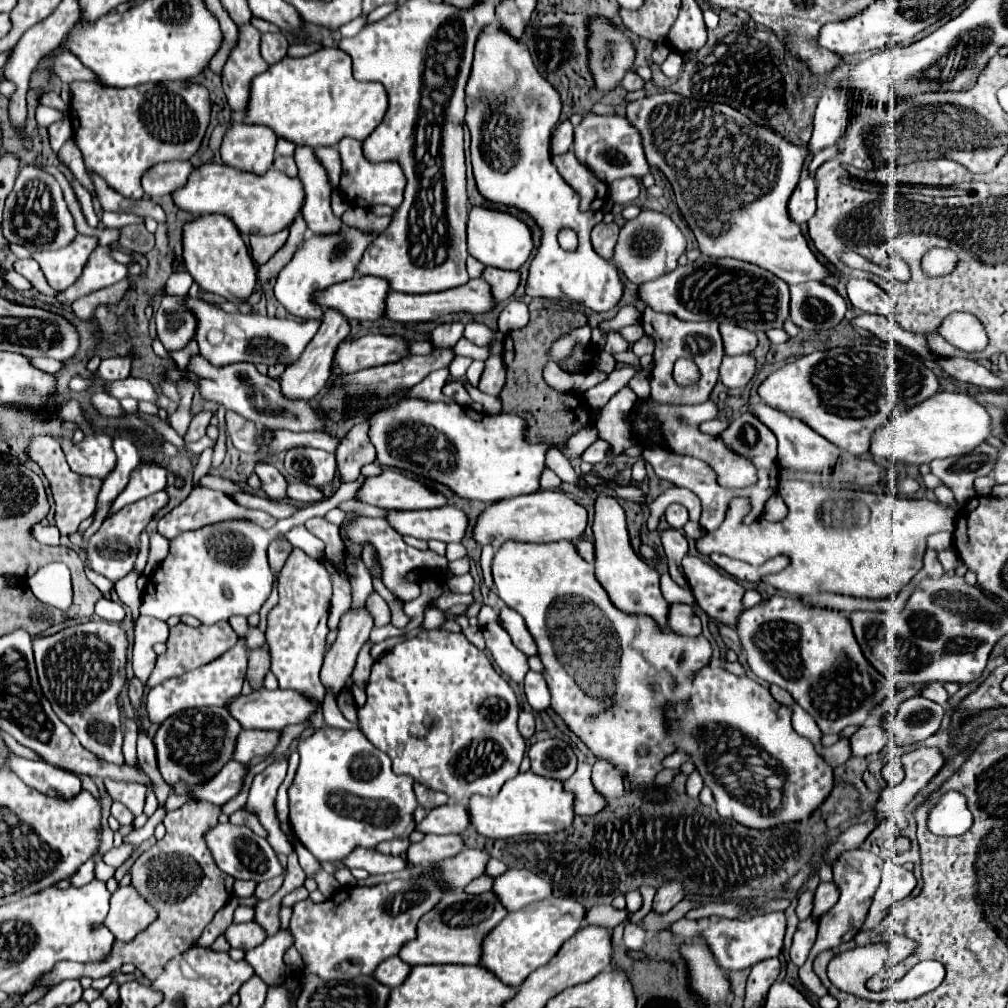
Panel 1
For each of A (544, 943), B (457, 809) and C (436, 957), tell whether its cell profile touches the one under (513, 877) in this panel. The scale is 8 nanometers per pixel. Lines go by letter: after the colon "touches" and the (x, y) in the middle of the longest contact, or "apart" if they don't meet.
A: touches (528, 904)
B: apart
C: touches (499, 901)

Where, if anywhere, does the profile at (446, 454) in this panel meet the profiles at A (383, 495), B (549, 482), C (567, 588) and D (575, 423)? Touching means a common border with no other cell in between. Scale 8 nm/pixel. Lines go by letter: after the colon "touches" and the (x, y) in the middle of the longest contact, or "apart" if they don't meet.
A: touches (392, 468)
B: touches (539, 477)
C: apart
D: touches (525, 426)

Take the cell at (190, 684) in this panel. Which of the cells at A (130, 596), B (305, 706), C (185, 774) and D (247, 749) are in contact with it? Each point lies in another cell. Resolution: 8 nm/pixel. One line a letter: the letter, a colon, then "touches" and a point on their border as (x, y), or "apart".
A: apart
B: touches (232, 699)
C: touches (175, 713)
D: apart

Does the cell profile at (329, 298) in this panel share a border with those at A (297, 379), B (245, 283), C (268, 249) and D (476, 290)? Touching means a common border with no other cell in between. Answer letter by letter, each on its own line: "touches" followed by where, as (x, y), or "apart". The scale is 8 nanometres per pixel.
A: touches (337, 310)
B: apart
C: apart
D: touches (384, 303)

